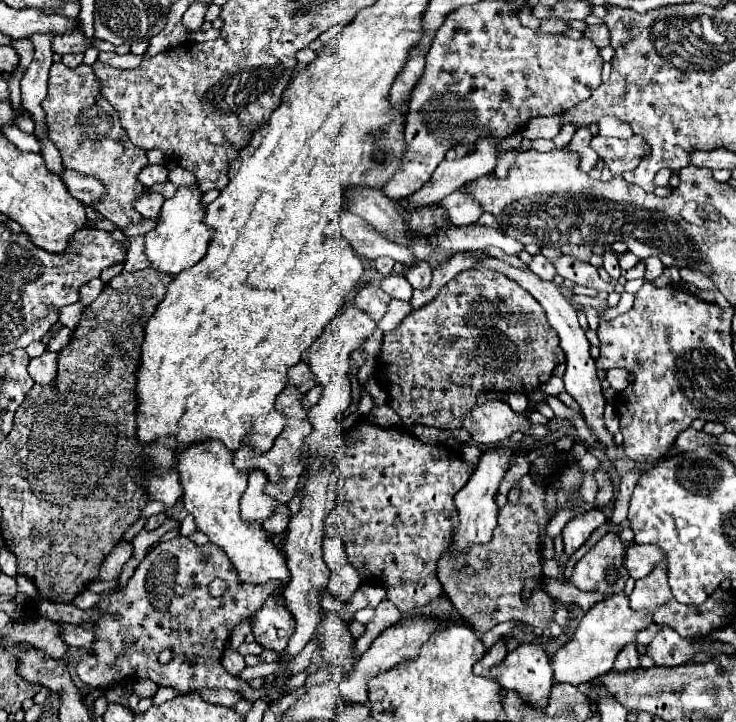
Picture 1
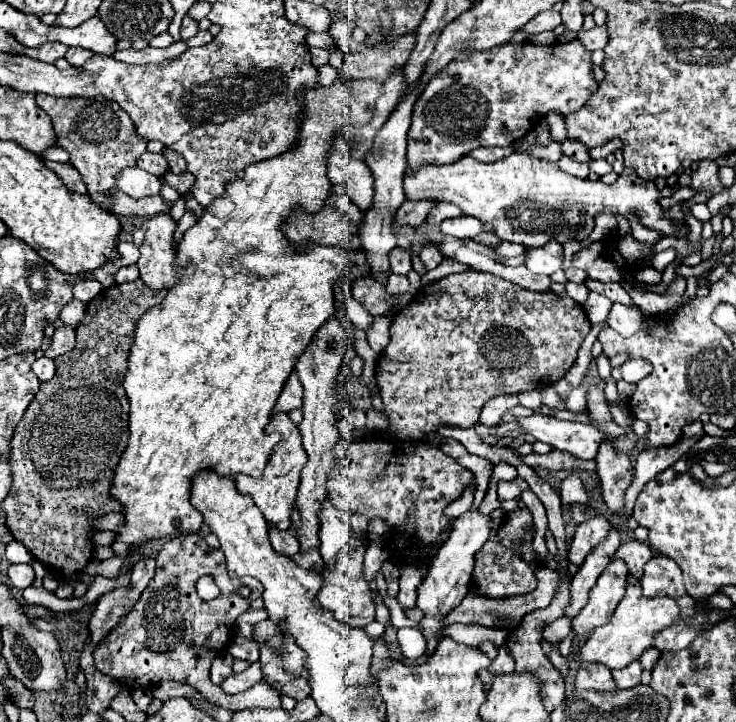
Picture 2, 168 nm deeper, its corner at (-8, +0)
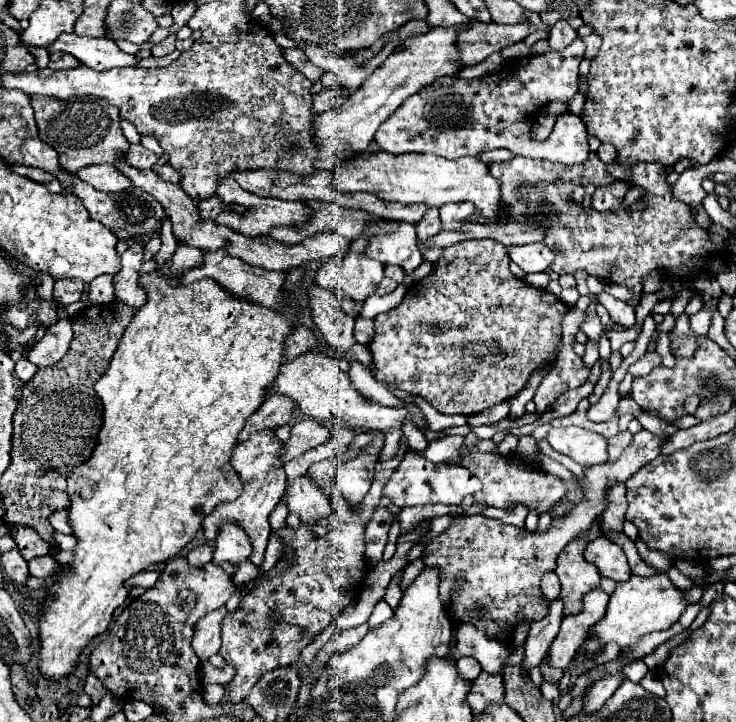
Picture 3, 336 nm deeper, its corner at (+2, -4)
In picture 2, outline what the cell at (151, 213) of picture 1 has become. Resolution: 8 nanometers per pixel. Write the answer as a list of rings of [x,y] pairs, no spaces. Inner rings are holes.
[[[134,167],[134,169],[122,169],[118,177],[114,177],[116,185],[120,191],[134,199],[142,199],[148,195],[158,195],[160,193],[160,179]]]

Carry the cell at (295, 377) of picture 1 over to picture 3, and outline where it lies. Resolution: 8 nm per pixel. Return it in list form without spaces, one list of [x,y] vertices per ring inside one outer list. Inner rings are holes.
[[[278,393],[266,395],[262,407],[246,421],[246,427],[240,433],[240,441],[244,441],[248,435],[252,435],[258,429],[276,429],[278,425],[288,423],[294,407],[296,405],[286,395],[278,395]]]

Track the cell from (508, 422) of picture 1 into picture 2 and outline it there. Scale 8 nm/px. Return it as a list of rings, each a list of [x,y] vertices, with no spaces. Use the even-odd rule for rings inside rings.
[[[506,413],[502,419],[516,421],[536,441],[544,441],[550,447],[572,453],[580,459],[594,459],[598,453],[598,447],[604,441],[602,431],[592,423],[560,421],[556,417],[546,417],[542,413],[526,417],[526,419],[514,419],[510,413]]]

